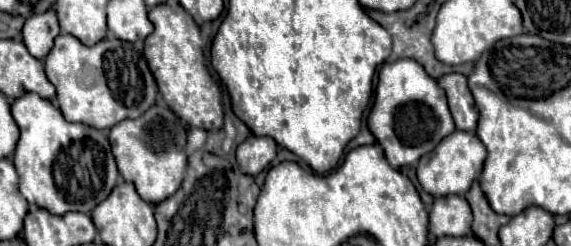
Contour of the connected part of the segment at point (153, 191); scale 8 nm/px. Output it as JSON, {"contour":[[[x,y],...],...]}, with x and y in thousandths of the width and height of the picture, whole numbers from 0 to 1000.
{"contour":[[[268,427],[240,484],[215,484],[191,541],[194,606],[219,736],[233,744],[257,825],[282,825],[313,768],[327,687],[324,508],[285,427]]]}

